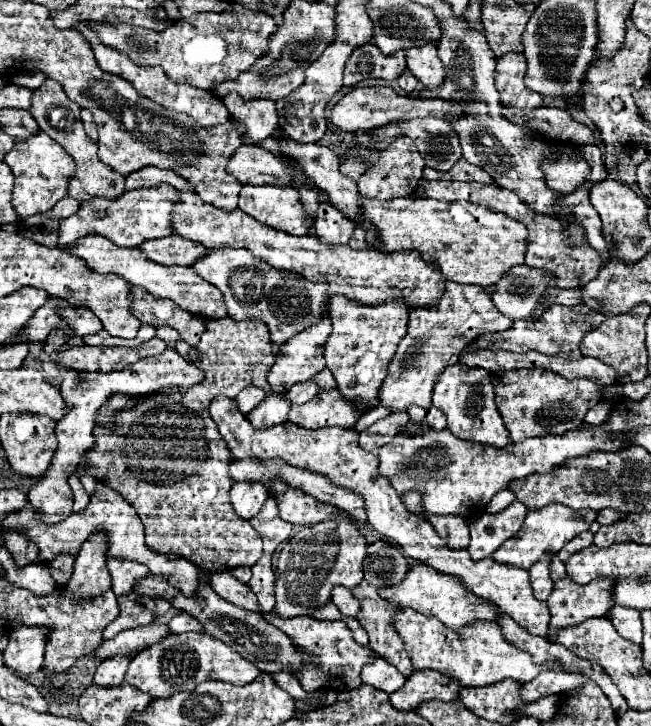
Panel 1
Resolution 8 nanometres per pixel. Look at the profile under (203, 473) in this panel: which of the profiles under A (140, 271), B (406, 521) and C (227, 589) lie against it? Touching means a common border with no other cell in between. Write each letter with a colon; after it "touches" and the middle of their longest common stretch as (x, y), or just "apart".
A: touches (217, 318)
B: touches (217, 425)
C: touches (220, 571)

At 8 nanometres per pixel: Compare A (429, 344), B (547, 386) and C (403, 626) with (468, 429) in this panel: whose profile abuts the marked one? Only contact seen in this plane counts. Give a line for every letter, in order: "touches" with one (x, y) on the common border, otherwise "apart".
A: touches (437, 379)
B: touches (499, 410)
C: apart

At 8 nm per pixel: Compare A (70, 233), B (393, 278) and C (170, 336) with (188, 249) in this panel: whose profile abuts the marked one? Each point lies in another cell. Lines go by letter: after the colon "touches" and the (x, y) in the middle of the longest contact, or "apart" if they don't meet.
A: touches (155, 239)
B: touches (192, 240)
C: apart

